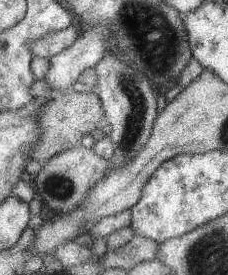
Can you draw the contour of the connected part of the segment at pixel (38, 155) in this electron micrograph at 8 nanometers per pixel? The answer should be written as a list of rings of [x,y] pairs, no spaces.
[[[70,90],[60,95],[57,94],[49,99],[45,108],[41,110],[41,140],[31,152],[31,159],[44,165],[63,150],[77,146],[83,138],[91,136],[91,132],[97,130],[105,115],[103,101],[97,92],[80,93]]]

